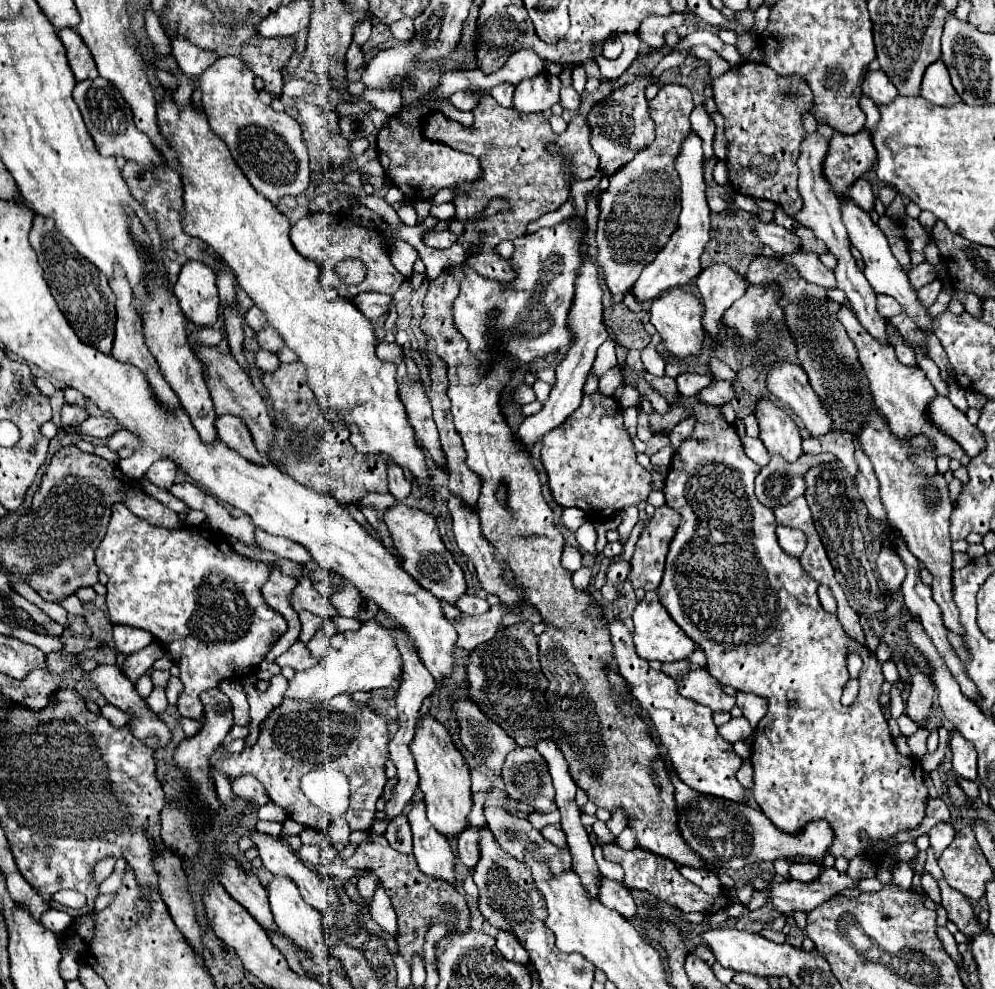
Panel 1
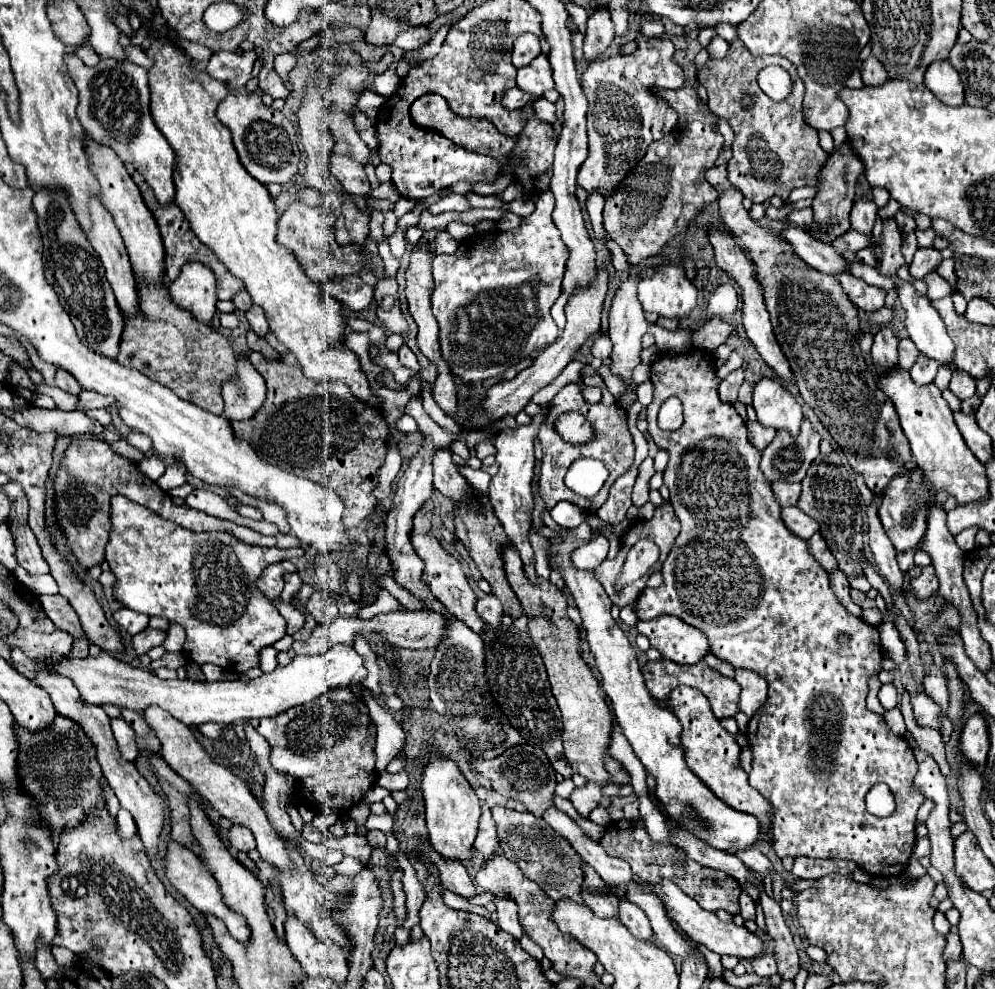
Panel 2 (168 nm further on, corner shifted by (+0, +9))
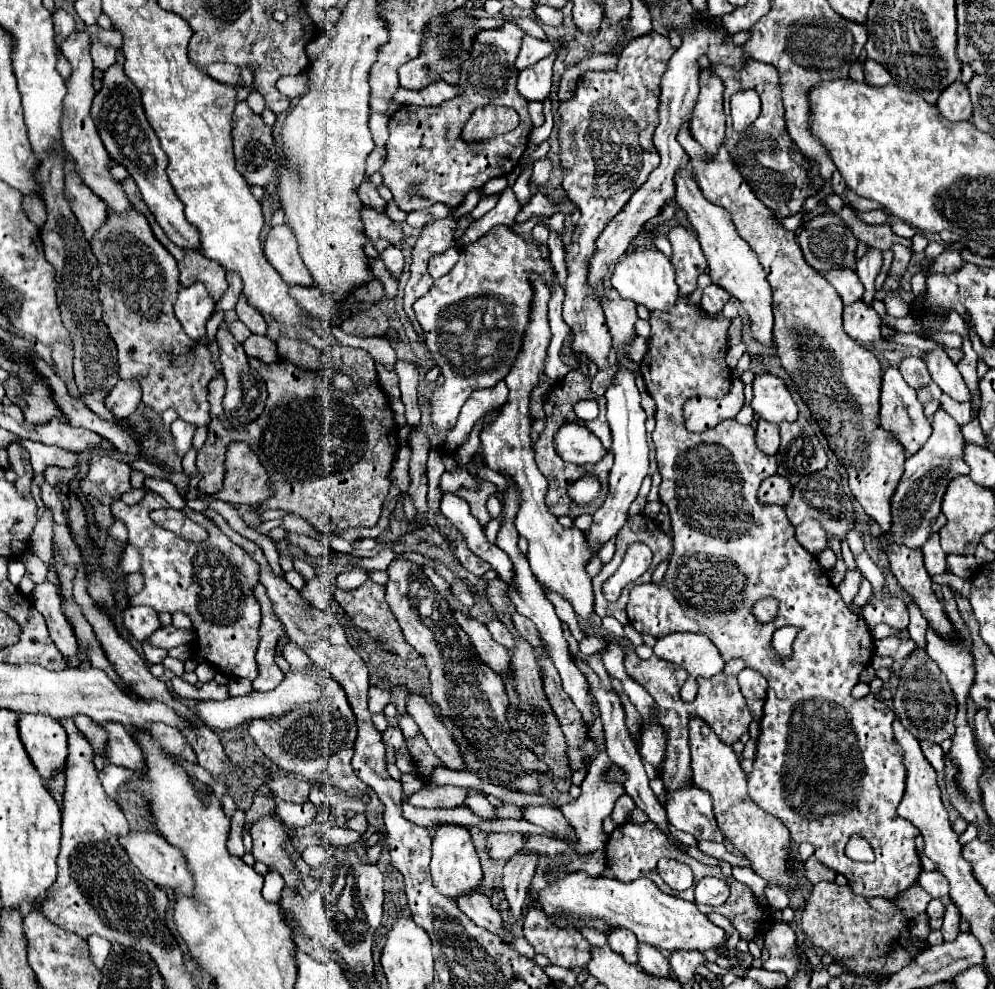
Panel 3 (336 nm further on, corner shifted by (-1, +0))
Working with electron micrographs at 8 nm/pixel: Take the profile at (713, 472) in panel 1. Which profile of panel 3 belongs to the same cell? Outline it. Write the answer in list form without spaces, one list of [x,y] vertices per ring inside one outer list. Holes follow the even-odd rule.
[[[674,226],[670,228],[670,232],[666,234],[670,244],[672,244],[672,256],[670,260],[674,260],[674,268],[676,268],[676,282],[678,282],[678,300],[676,304],[670,308],[670,310],[656,310],[656,312],[650,312],[650,338],[648,338],[648,352],[646,356],[642,358],[640,362],[640,372],[642,372],[642,378],[644,378],[644,384],[648,388],[648,394],[654,398],[656,402],[656,428],[652,432],[652,440],[654,440],[654,446],[656,446],[656,460],[658,460],[658,470],[662,474],[662,492],[660,492],[660,498],[664,502],[664,506],[668,506],[668,512],[670,512],[670,522],[672,522],[672,542],[674,542],[674,552],[670,556],[670,566],[668,566],[668,572],[666,576],[662,578],[660,584],[638,584],[630,590],[630,600],[628,600],[628,606],[626,606],[626,612],[628,612],[628,620],[630,624],[634,626],[636,632],[640,634],[650,634],[654,638],[662,638],[666,634],[672,634],[672,632],[700,632],[700,634],[706,634],[714,644],[716,648],[720,650],[720,654],[724,656],[724,660],[732,660],[732,658],[742,658],[746,662],[748,668],[756,668],[760,674],[764,674],[764,678],[768,680],[768,698],[766,698],[766,704],[764,704],[764,718],[760,722],[760,736],[758,736],[758,750],[756,750],[756,758],[754,758],[754,770],[752,774],[748,776],[748,794],[750,798],[762,808],[766,810],[768,814],[780,818],[784,822],[784,826],[790,830],[790,838],[794,844],[802,844],[802,842],[810,842],[816,852],[814,856],[820,858],[820,862],[828,868],[832,868],[834,872],[842,872],[846,878],[848,878],[848,886],[852,888],[854,894],[862,896],[862,898],[886,898],[886,900],[894,900],[900,892],[916,886],[918,882],[918,876],[922,872],[922,862],[920,862],[920,856],[916,852],[916,846],[914,846],[914,838],[920,834],[918,828],[914,824],[908,824],[908,820],[900,820],[900,816],[896,816],[896,808],[900,804],[900,796],[904,794],[904,764],[900,764],[900,746],[892,740],[892,722],[894,722],[894,712],[890,710],[890,706],[886,702],[882,702],[880,698],[876,696],[864,696],[860,700],[852,698],[850,696],[850,690],[858,684],[858,676],[860,672],[868,666],[872,654],[874,654],[874,640],[868,632],[868,626],[866,622],[854,614],[850,608],[846,608],[844,600],[840,598],[840,594],[836,592],[836,588],[830,584],[828,576],[824,574],[822,576],[822,568],[818,564],[818,560],[808,554],[806,548],[802,548],[798,544],[798,540],[794,540],[794,526],[792,522],[786,518],[786,512],[782,506],[760,506],[758,500],[756,500],[756,492],[760,488],[760,482],[772,474],[776,474],[776,458],[774,456],[768,456],[764,452],[758,450],[756,446],[756,440],[754,440],[754,434],[756,430],[752,426],[744,426],[736,420],[726,420],[724,424],[718,424],[716,428],[704,432],[704,434],[690,434],[684,424],[682,424],[682,404],[692,398],[694,394],[696,396],[708,396],[708,398],[722,398],[728,394],[730,390],[730,384],[732,384],[732,374],[730,374],[730,368],[726,364],[726,352],[728,352],[728,328],[730,328],[730,320],[728,318],[722,318],[722,316],[712,316],[708,312],[702,310],[702,306],[698,304],[692,304],[690,302],[690,296],[692,292],[696,290],[696,280],[698,276],[708,268],[708,262],[702,254],[702,248],[700,248],[700,242],[698,242],[698,236],[682,226]],[[758,598],[776,598],[780,602],[780,610],[778,610],[778,616],[774,622],[770,624],[758,624],[758,620],[750,614],[750,608],[752,604],[758,600]],[[782,626],[798,626],[800,632],[794,640],[794,654],[790,658],[780,658],[776,656],[776,652],[772,652],[772,646],[770,646],[770,640],[772,640],[772,634],[774,630],[782,628]],[[852,834],[858,834],[862,838],[866,838],[872,848],[874,848],[874,854],[876,854],[876,860],[870,862],[870,864],[862,864],[862,862],[848,862],[848,858],[844,856],[844,846],[848,842],[848,838]]]

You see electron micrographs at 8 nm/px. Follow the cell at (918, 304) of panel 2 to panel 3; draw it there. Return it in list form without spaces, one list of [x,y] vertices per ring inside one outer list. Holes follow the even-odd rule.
[[[936,348],[924,356],[932,380],[940,386],[944,394],[954,398],[956,402],[970,402],[970,390],[964,384],[956,364],[946,356],[944,348]]]

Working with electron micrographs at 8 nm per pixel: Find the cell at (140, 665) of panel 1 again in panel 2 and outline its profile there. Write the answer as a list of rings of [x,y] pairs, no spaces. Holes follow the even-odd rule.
[[[145,629],[145,631],[141,631],[139,635],[135,635],[133,637],[133,649],[135,649],[135,653],[137,653],[137,657],[141,657],[141,655],[145,655],[149,649],[153,649],[153,647],[157,647],[157,645],[161,645],[163,641],[165,641],[165,631],[157,631],[157,629]]]

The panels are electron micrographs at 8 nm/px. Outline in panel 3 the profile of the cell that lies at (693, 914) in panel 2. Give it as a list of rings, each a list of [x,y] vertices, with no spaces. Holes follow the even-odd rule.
[[[572,872],[564,878],[544,876],[548,886],[536,896],[530,896],[538,904],[554,926],[558,928],[596,928],[608,934],[614,928],[626,928],[634,932],[638,942],[650,944],[662,950],[714,950],[726,942],[726,932],[714,926],[706,914],[696,910],[696,904],[664,894],[650,878],[638,878],[634,882],[620,882],[616,878],[598,876],[592,878],[586,872]]]

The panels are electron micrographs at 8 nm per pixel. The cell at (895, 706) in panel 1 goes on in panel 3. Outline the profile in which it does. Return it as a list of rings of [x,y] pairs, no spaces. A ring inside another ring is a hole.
[[[848,530],[848,534],[846,534],[846,538],[848,538],[848,544],[850,544],[850,550],[854,552],[854,554],[858,554],[858,552],[864,552],[864,542],[862,542],[862,536],[860,536],[860,532],[858,530]]]

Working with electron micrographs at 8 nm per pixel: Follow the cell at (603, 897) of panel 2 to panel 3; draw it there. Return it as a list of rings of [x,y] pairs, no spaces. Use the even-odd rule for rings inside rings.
[[[624,930],[610,932],[608,942],[610,942],[610,948],[618,952],[628,964],[638,966],[638,940],[636,936],[632,936],[632,932],[624,932]]]

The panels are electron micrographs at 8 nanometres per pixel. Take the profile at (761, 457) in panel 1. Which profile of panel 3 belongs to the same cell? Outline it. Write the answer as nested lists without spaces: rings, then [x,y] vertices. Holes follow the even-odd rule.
[[[758,420],[756,444],[758,444],[760,450],[764,450],[764,454],[776,454],[778,446],[780,446],[780,428],[778,428],[778,424]]]

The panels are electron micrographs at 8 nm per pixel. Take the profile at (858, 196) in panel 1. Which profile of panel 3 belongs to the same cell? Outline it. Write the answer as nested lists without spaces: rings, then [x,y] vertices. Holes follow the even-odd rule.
[[[870,248],[870,252],[864,258],[858,260],[858,276],[860,276],[860,280],[862,280],[864,288],[866,288],[862,300],[868,306],[872,306],[872,302],[874,302],[874,296],[876,296],[874,280],[880,274],[880,270],[882,270],[882,252],[876,250],[876,248]]]

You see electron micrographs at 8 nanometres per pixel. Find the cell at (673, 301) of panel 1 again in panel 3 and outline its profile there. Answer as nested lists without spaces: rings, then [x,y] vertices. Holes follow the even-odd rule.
[[[648,246],[630,248],[624,254],[624,258],[620,258],[618,264],[614,266],[610,284],[620,296],[634,300],[636,304],[642,304],[648,310],[668,310],[672,308],[672,304],[676,304],[676,296],[678,296],[678,286],[674,280],[674,266],[660,250],[652,246],[650,248]]]

